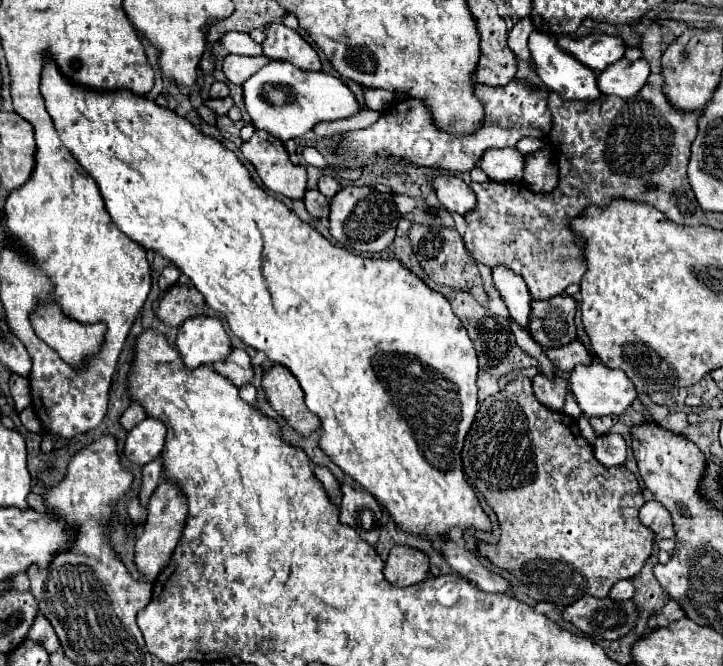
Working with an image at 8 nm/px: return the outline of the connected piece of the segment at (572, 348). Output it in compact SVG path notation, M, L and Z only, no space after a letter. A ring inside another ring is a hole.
M574 340L572 344L566 344L562 348L550 348L546 350L546 356L550 356L552 364L562 372L572 372L576 366L588 366L594 362L594 356L580 340Z

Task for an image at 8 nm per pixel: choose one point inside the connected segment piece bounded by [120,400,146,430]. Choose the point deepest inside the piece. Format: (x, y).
(135, 413)

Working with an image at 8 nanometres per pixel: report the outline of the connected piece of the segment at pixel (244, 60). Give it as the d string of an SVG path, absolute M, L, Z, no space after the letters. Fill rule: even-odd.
M228 54L224 58L222 70L228 76L230 82L234 84L244 84L250 76L254 76L264 64L268 64L273 59L265 56L236 56L236 54Z

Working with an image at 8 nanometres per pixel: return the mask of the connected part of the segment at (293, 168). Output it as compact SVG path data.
M256 130L254 136L242 144L242 154L250 160L266 184L276 194L288 196L292 200L302 198L306 192L306 168L290 162L284 142L268 132Z

